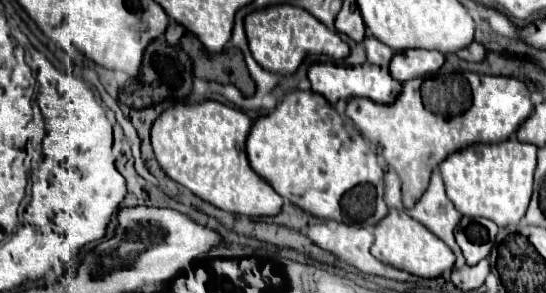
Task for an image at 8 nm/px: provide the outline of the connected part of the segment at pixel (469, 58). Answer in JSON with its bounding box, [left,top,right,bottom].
[458,42,486,62]

